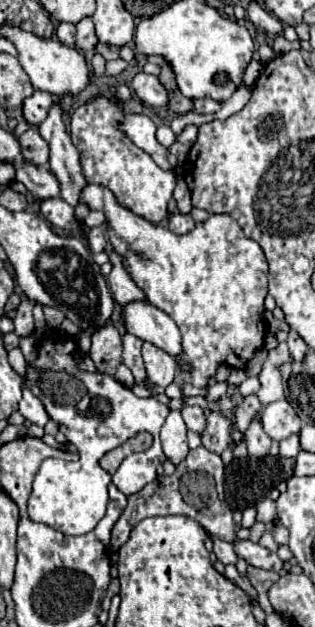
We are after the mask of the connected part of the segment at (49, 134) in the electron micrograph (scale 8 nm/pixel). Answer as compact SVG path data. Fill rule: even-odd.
M53 101L47 119L39 127L39 133L49 143L49 167L61 183L61 197L71 207L77 207L79 193L87 181L79 165L79 151L67 133L63 109L57 101Z

